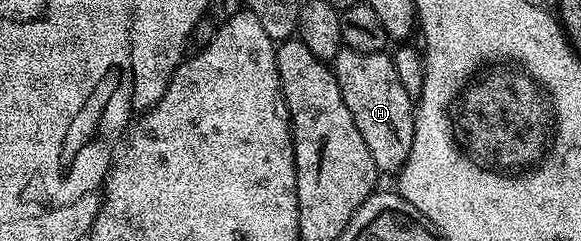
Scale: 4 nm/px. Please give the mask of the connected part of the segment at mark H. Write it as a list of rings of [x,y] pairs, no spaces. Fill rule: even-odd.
[[[342,48],[331,61],[331,69],[343,92],[343,104],[351,111],[355,128],[371,152],[382,175],[396,175],[407,160],[415,136],[415,98],[403,88],[388,53],[359,52]]]

